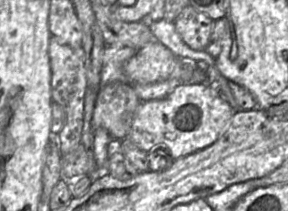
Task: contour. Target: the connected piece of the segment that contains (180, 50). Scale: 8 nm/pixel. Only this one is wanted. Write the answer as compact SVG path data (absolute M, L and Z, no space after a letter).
M163 18L150 23L153 40L156 40L170 49L179 58L191 59L194 62L203 61L208 65L206 73L207 82L229 82L220 75L215 67L215 59L206 50L193 50L188 47L175 30L174 23Z

